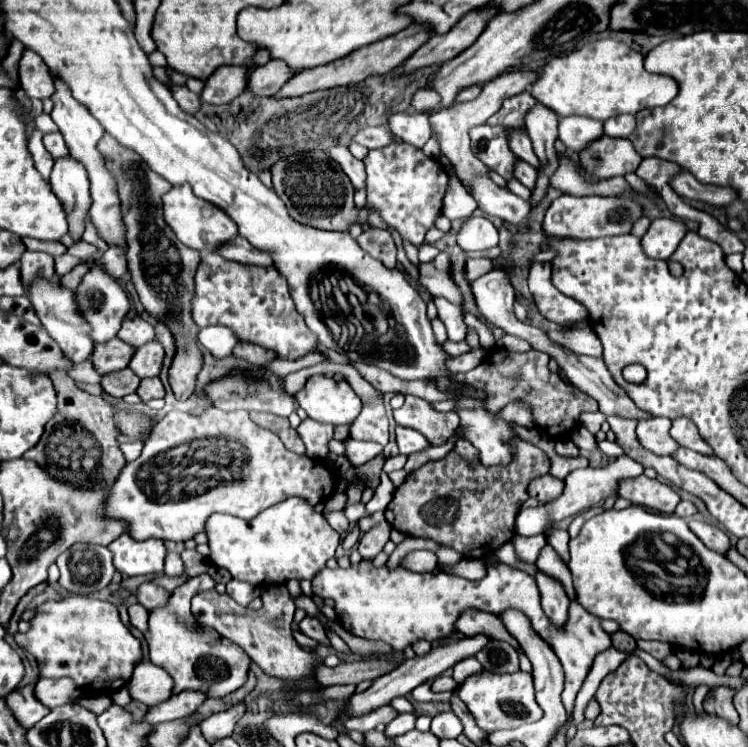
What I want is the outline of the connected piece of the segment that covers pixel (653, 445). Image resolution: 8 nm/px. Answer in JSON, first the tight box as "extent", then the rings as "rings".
{"extent":[638,417,676,455],"rings":[[[650,417],[638,423],[638,441],[644,449],[656,453],[656,455],[672,455],[676,451],[676,441],[670,437],[670,419],[662,417]]]}

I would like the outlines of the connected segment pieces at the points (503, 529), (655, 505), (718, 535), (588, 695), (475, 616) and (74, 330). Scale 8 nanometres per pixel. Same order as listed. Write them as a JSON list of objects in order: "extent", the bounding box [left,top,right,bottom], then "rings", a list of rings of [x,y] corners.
[{"extent":[386,437,550,559],"rings":[[[512,437],[510,441],[514,449],[512,461],[508,465],[484,467],[476,447],[468,439],[456,439],[446,457],[428,461],[406,475],[386,507],[386,521],[404,535],[450,545],[466,559],[490,555],[516,535],[514,523],[522,503],[528,499],[528,483],[550,471],[550,459],[542,449],[520,437]]]},{"extent":[618,475,680,515],"rings":[[[646,475],[620,483],[618,495],[628,499],[630,503],[636,503],[666,515],[672,515],[680,501],[680,495],[670,485],[658,479],[648,479]]]},{"extent":[688,519,732,555],"rings":[[[690,519],[688,525],[692,527],[692,531],[696,531],[698,539],[704,541],[712,551],[716,551],[720,555],[726,555],[730,551],[730,547],[732,547],[730,539],[720,527],[704,523],[704,521],[698,521],[698,519]]]},{"extent":[574,647,626,723],"rings":[[[610,647],[608,651],[596,655],[594,665],[592,665],[592,669],[590,669],[590,673],[588,673],[588,677],[586,677],[586,681],[584,681],[584,685],[582,685],[582,691],[580,691],[578,697],[576,697],[574,723],[584,721],[584,709],[586,709],[586,705],[588,705],[588,701],[594,697],[596,687],[600,685],[600,681],[604,679],[604,675],[608,675],[610,671],[614,671],[614,669],[624,661],[624,657],[626,657],[626,653],[620,653],[620,651],[614,649],[614,647]]]},{"extent":[456,609,518,647],"rings":[[[468,609],[468,611],[462,611],[458,621],[456,621],[456,629],[462,633],[462,635],[478,635],[478,633],[484,633],[492,639],[506,639],[510,645],[518,647],[518,641],[508,635],[508,631],[504,629],[502,621],[492,615],[492,613],[486,613],[486,611],[480,611],[480,609]]]},{"extent":[30,281,94,363],"rings":[[[36,281],[30,287],[30,301],[32,301],[44,329],[60,345],[66,359],[72,359],[74,363],[78,363],[78,361],[84,361],[84,359],[88,359],[92,355],[94,345],[88,339],[88,323],[84,323],[84,317],[80,315],[80,309],[76,307],[72,289],[60,287],[56,281],[52,281],[52,283]]]}]

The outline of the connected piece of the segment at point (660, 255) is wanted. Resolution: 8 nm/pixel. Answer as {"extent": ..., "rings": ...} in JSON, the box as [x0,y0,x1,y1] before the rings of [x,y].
{"extent":[642,217,688,259],"rings":[[[668,217],[654,219],[648,233],[642,237],[642,247],[644,251],[648,251],[648,257],[652,259],[668,259],[686,233],[688,227],[684,221]]]}

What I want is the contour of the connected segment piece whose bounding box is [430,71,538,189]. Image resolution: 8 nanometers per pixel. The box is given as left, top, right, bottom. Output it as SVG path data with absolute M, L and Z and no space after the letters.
M512 71L512 73L504 73L496 79L492 79L490 83L486 83L482 95L470 103L456 103L444 111L436 111L434 115L430 115L430 123L432 123L432 131L440 137L440 149L442 153L452 161L454 169L456 169L456 175L458 179L464 183L464 187L468 189L470 187L470 181L474 177L490 177L490 169L480 163L480 159L476 159L470 151L470 129L472 127L478 127L478 125L484 125L486 119L490 115L494 115L500 105L504 103L504 99L512 97L512 95L518 95L520 91L530 91L530 87L536 83L538 79L538 73L534 71Z

